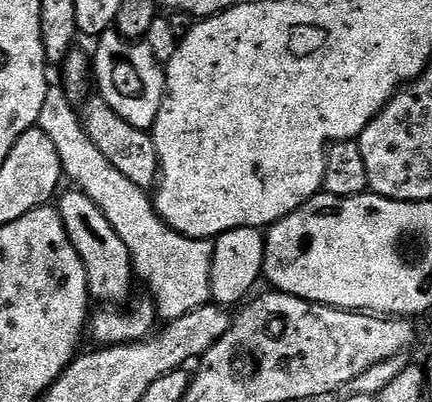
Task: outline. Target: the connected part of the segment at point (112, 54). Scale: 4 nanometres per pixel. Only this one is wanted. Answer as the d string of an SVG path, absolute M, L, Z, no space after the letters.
M114 30L102 33L95 41L94 84L98 95L110 106L118 118L130 126L151 130L158 118L158 110L164 97L165 69L156 63L148 45L143 42L127 42Z

